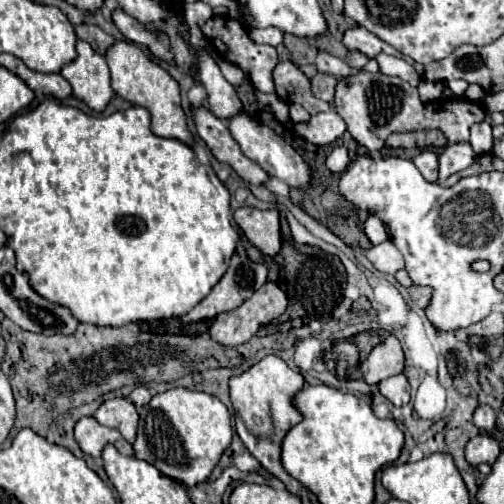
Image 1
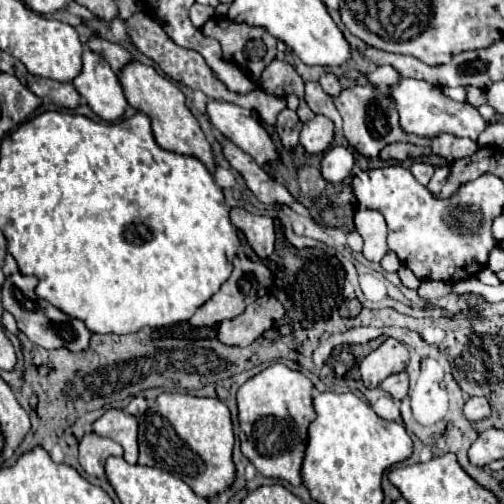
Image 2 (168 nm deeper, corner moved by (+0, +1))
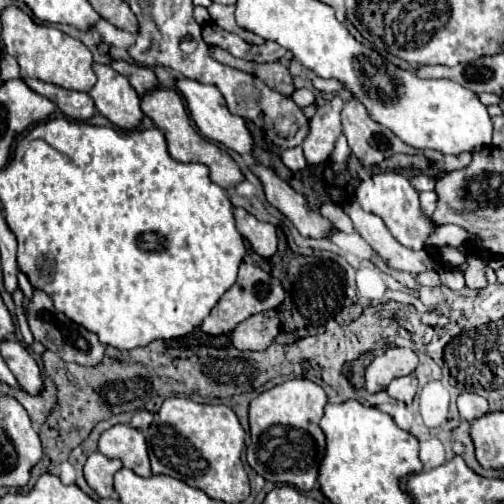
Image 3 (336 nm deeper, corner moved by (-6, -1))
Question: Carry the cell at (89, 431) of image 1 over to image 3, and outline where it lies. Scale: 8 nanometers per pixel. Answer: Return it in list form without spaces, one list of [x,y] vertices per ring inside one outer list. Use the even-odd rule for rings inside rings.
[[[95,451],[87,457],[87,463],[83,467],[85,479],[93,491],[97,491],[99,497],[113,495],[113,475],[123,467],[123,461],[109,459],[103,453]]]

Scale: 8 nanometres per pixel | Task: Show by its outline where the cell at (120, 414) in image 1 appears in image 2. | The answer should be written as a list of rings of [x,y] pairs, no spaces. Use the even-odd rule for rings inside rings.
[[[109,409],[93,423],[93,433],[117,441],[125,449],[123,459],[131,465],[137,463],[137,419],[133,415],[123,409]]]

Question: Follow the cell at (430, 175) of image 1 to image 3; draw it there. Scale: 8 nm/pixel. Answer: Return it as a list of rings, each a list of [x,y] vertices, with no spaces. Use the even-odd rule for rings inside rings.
[[[415,175],[411,179],[411,185],[417,189],[417,191],[431,191],[435,187],[437,179],[435,177],[429,177],[429,175]]]

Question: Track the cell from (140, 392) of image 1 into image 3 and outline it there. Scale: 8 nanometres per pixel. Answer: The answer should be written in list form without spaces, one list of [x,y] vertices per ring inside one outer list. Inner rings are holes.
[[[141,409],[141,411],[135,411],[135,415],[131,419],[131,425],[135,429],[141,429],[143,431],[143,429],[147,429],[151,425],[151,419],[153,419],[153,413],[147,411],[147,409]]]

